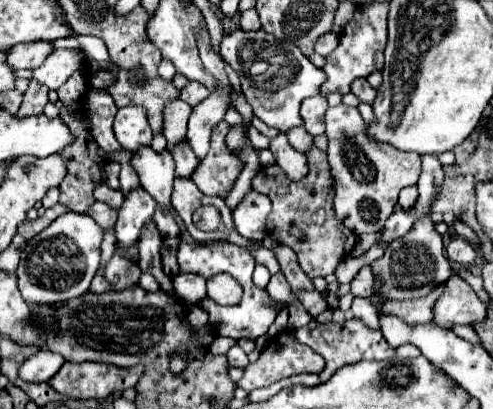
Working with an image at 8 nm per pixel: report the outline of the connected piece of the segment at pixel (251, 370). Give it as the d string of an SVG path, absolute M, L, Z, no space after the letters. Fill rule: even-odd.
M283 331L277 337L269 339L269 343L265 345L265 349L261 351L261 355L259 355L259 359L255 363L249 363L245 367L245 375L237 383L237 387L245 389L249 393L249 391L253 391L257 387L267 387L267 385L271 385L271 383L275 383L275 381L279 381L283 377L291 377L291 375L299 375L299 373L321 373L323 367L325 367L325 359L319 353L315 353L307 345L297 343L293 331Z

